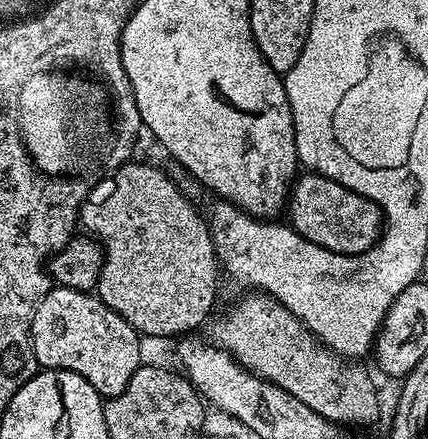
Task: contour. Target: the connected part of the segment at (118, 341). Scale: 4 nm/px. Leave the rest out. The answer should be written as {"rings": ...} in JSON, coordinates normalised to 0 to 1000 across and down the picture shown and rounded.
{"rings":[[[121,654],[79,708],[75,797],[86,834],[173,845],[245,909],[285,900],[313,845],[327,841],[327,777],[329,761],[213,665]]]}

